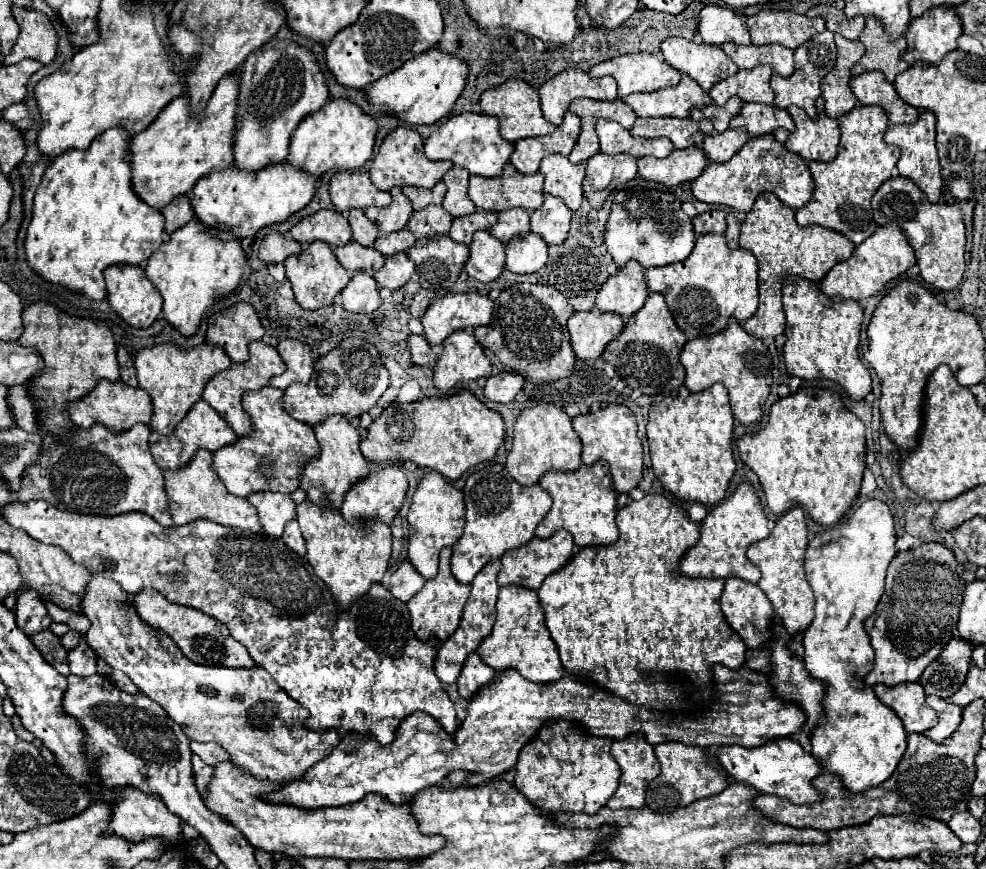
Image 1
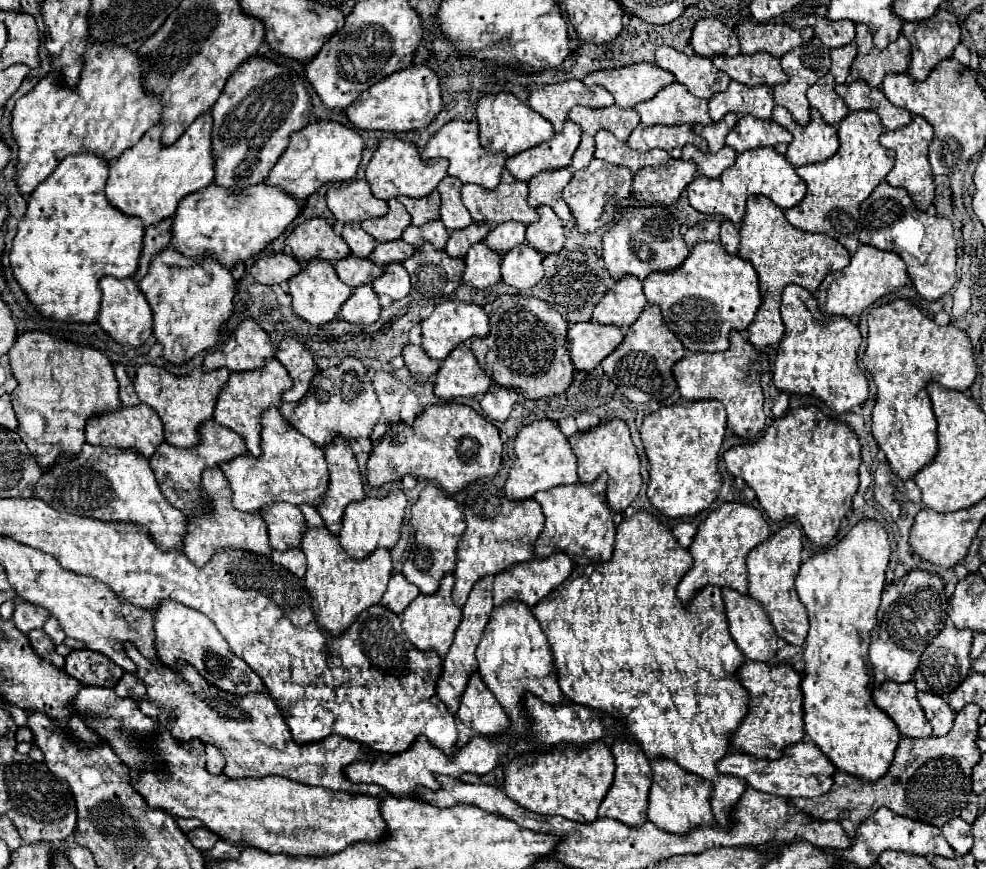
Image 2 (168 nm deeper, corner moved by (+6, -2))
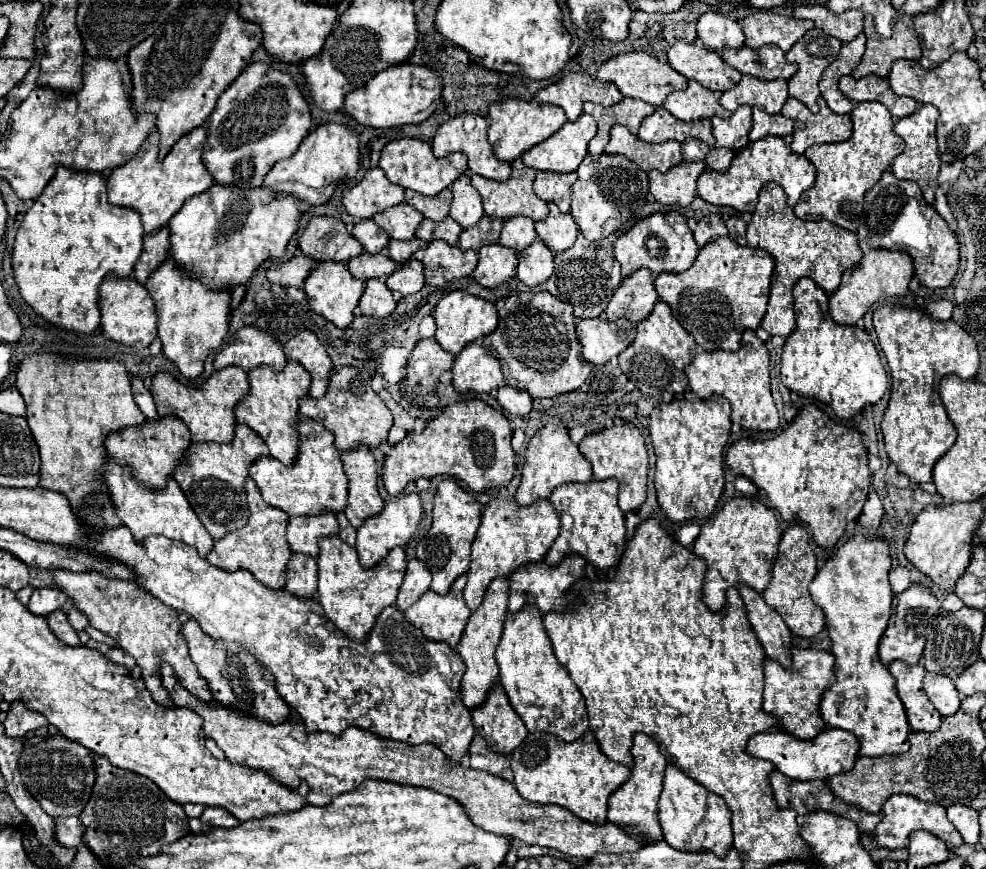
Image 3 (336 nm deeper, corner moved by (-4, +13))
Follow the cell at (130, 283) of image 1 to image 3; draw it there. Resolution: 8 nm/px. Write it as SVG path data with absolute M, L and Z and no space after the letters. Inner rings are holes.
M108 273L100 285L100 313L102 313L102 333L118 343L126 343L132 347L146 347L158 335L158 315L156 305L152 303L146 287L134 277L116 277L116 273Z

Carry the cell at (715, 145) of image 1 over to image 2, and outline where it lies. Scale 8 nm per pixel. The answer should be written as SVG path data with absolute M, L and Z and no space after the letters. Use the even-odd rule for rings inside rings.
M686 146L682 150L682 160L692 160L698 166L698 172L708 178L718 178L726 168L730 168L736 160L736 154L730 146L724 146L716 154L704 154L694 146Z

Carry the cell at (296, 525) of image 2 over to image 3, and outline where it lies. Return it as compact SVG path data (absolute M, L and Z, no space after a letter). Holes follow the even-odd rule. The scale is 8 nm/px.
M324 511L318 515L290 515L286 539L292 551L318 555L318 539L326 535L336 535L338 523L332 511Z

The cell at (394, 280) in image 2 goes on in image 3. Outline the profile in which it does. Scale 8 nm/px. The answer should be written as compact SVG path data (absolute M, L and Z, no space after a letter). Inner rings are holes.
M408 259L404 261L388 279L386 285L392 291L400 291L402 295L412 295L424 287L424 271L420 261Z

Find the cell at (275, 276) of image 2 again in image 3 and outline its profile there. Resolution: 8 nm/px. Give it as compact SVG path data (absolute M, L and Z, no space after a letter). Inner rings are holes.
M292 257L290 261L284 261L284 263L276 263L276 265L270 265L268 271L266 271L266 277L272 281L272 283L278 283L278 285L294 285L294 287L300 287L304 277L316 267L316 261L308 259L308 257Z

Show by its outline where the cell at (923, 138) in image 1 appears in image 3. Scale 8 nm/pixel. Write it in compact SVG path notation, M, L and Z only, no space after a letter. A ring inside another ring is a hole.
M922 105L916 113L902 117L896 121L894 125L894 133L900 135L906 143L904 151L892 161L890 171L898 177L898 179L912 179L920 185L924 199L932 205L934 203L934 195L938 189L938 173L940 173L940 155L938 155L938 145L936 145L936 121L938 121L940 111L932 105Z

